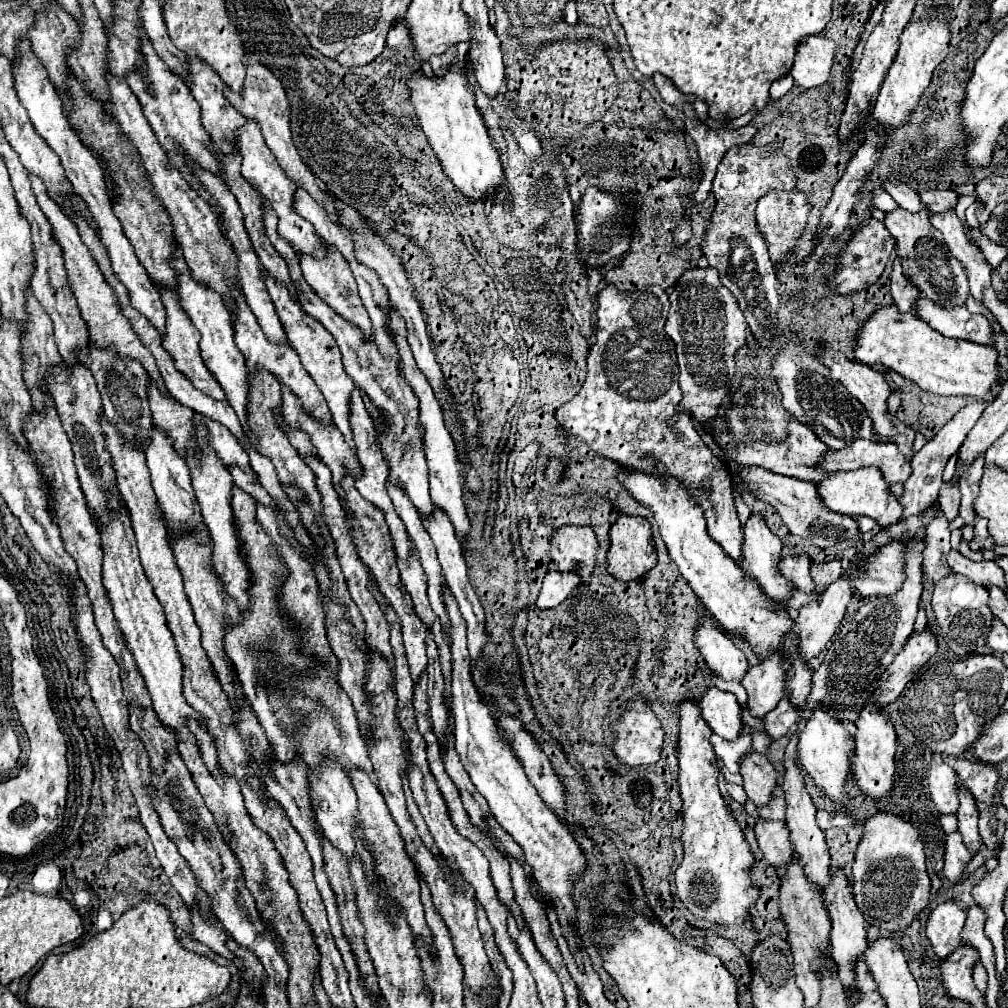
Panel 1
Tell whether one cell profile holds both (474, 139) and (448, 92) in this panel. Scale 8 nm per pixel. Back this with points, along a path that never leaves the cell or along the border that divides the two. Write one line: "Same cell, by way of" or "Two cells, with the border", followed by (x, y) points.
Same cell, by way of (468, 133)

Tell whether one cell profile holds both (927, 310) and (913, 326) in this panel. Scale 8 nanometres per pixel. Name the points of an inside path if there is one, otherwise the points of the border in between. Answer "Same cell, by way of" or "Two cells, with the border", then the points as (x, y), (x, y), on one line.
Two cells, with the border (917, 315), (925, 323), (928, 323), (929, 327), (934, 328), (934, 330), (948, 338), (959, 338), (960, 340), (969, 340), (976, 344), (991, 345)

